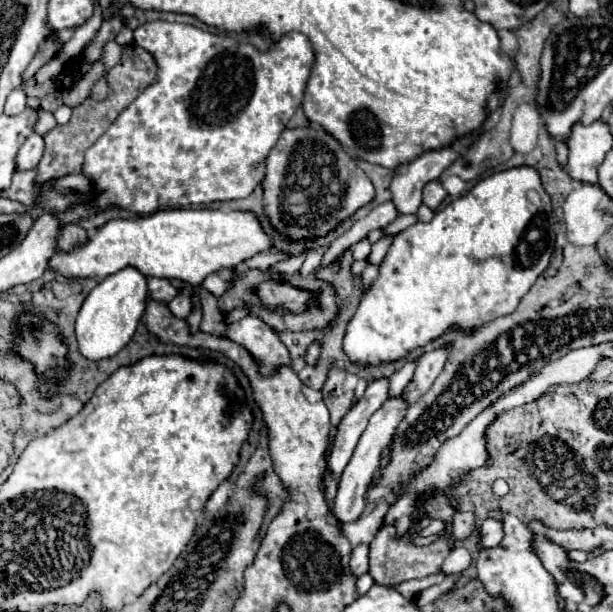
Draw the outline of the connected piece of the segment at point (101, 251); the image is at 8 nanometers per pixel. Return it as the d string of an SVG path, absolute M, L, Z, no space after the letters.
M162 209L132 219L112 219L102 225L84 245L72 251L54 251L48 269L66 279L108 277L128 265L148 277L180 279L200 287L210 273L218 273L244 259L272 249L270 237L262 231L254 213L212 211L212 209Z

